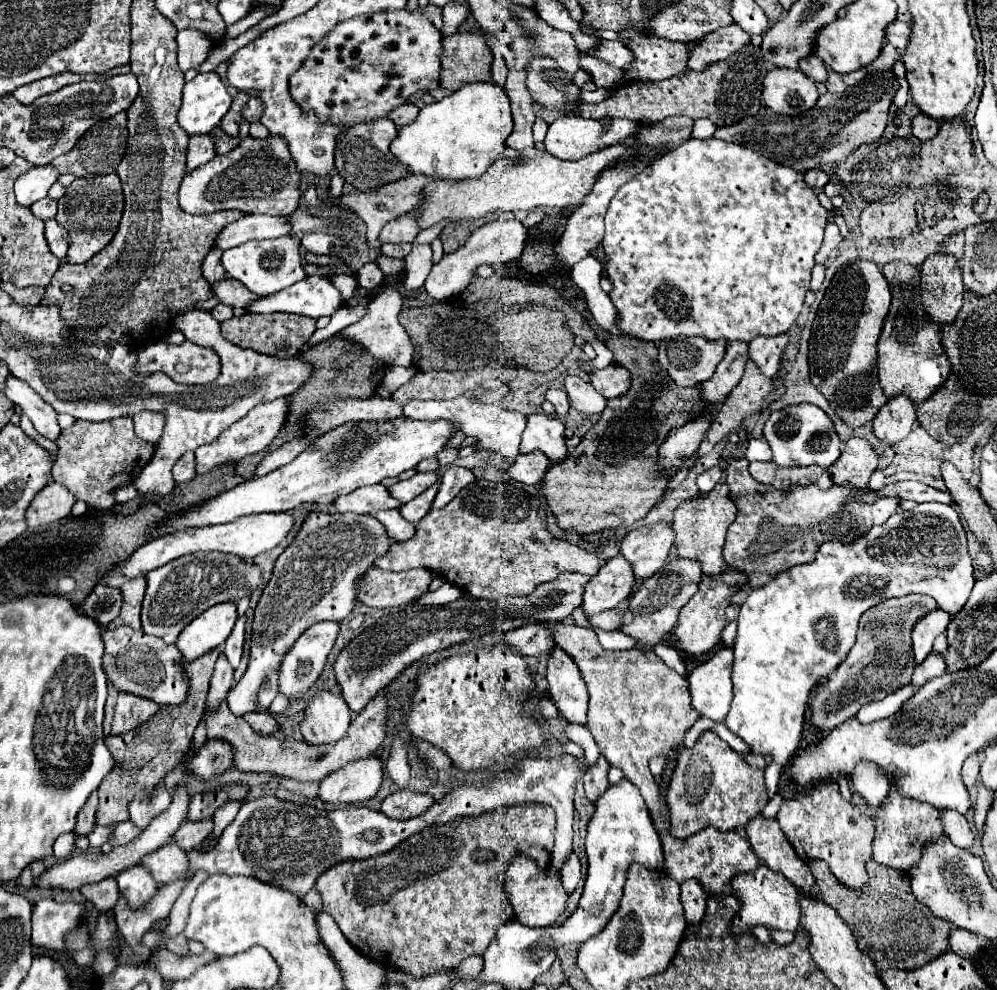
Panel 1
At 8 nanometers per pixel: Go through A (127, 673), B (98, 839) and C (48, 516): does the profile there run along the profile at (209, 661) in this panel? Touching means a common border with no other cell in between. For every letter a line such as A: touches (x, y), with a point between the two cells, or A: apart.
A: touches (187, 687)
B: touches (104, 826)
C: apart

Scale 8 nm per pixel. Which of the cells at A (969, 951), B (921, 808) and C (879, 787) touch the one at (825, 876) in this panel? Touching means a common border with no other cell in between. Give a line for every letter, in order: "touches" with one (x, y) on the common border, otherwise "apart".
A: touches (948, 939)
B: touches (888, 866)
C: apart

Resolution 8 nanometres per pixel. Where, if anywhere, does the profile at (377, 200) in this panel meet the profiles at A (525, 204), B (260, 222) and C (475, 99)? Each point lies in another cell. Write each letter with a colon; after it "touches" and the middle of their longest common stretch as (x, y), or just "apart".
A: touches (420, 195)
B: apart
C: touches (420, 174)

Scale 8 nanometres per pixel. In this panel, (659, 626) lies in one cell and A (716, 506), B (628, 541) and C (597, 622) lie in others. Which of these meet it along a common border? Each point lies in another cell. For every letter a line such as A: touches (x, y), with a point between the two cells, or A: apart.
A: touches (694, 560)
B: touches (655, 572)
C: touches (632, 618)

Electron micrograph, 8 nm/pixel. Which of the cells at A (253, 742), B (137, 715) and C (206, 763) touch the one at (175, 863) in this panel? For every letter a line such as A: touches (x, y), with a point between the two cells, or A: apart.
A: apart
B: apart
C: apart

